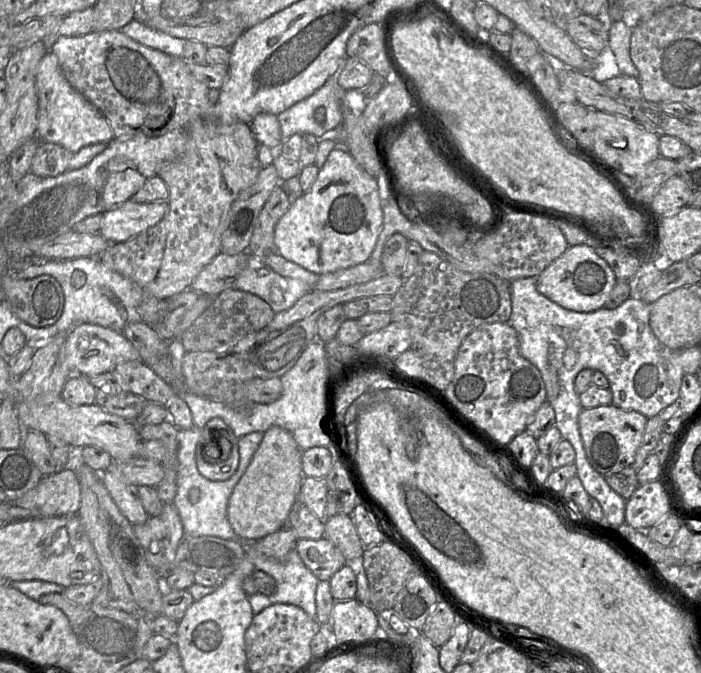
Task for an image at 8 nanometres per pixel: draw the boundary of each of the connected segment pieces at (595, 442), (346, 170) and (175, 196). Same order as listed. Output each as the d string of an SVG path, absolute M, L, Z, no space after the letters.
M612 404L582 409L578 418L579 432L591 466L601 475L631 466L642 442L647 419L637 411L623 410Z
M343 146L335 147L319 169L309 192L294 200L276 223L275 251L318 275L369 260L383 224L376 178L364 172Z
M120 30L59 37L49 51L57 57L59 67L69 84L107 119L114 139L157 137L170 130L190 125L189 142L184 154L177 160L163 164L157 174L169 189L168 211L165 217L157 225L134 238L111 244L99 259L159 299L169 299L191 288L192 282L202 269L221 252L224 222L232 203L256 182L262 168L257 159L259 145L249 124L236 122L223 125L213 121L215 103L208 98L209 88L191 73L188 64L191 62L146 47Z

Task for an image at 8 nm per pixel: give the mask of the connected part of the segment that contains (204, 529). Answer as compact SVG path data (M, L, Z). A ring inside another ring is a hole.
M195 425L190 429L179 429L177 494L173 505L179 513L186 537L213 536L225 540L240 541L245 548L248 544L253 544L256 541L241 540L234 532L227 516L228 502L235 486L248 468L265 432L252 432L239 438L239 466L236 472L227 480L211 481L205 478L197 468L196 447L201 437L201 431Z

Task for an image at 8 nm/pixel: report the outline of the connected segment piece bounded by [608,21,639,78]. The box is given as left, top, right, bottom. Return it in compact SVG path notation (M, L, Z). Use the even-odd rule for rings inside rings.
M623 21L612 22L608 32L608 45L612 50L620 74L639 78L639 72L630 57L632 28Z

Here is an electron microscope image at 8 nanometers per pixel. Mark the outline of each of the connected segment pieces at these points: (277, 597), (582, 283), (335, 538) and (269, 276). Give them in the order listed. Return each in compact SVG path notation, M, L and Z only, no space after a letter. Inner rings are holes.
M296 548L292 549L284 561L276 561L263 555L254 555L255 567L271 576L276 582L276 591L272 595L256 593L248 596L254 615L274 604L292 604L300 607L314 621L318 621L316 609L316 589L319 579L306 567Z
M584 244L569 246L537 276L537 289L545 297L559 306L575 312L592 312L603 308L616 284L611 267L595 252Z
M337 514L325 520L325 537L342 552L347 563L359 563L365 547L350 515Z
M249 254L246 268L234 282L234 289L249 292L263 299L275 313L290 309L295 303L312 289L299 279L279 275L267 266L264 259Z

